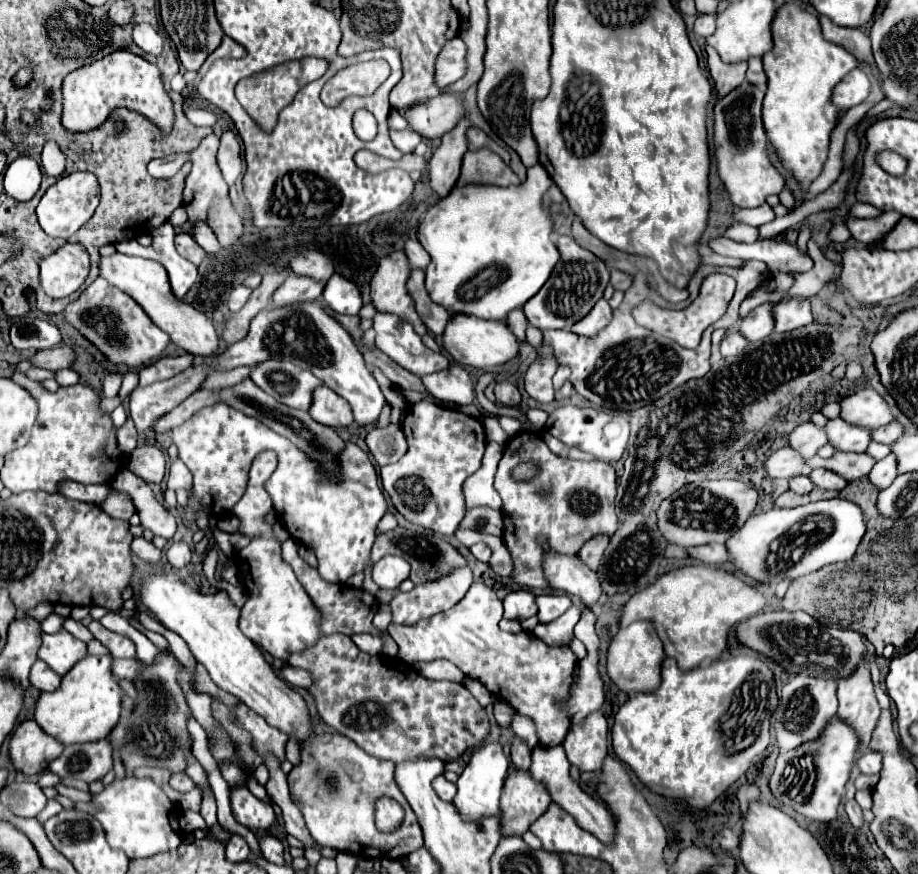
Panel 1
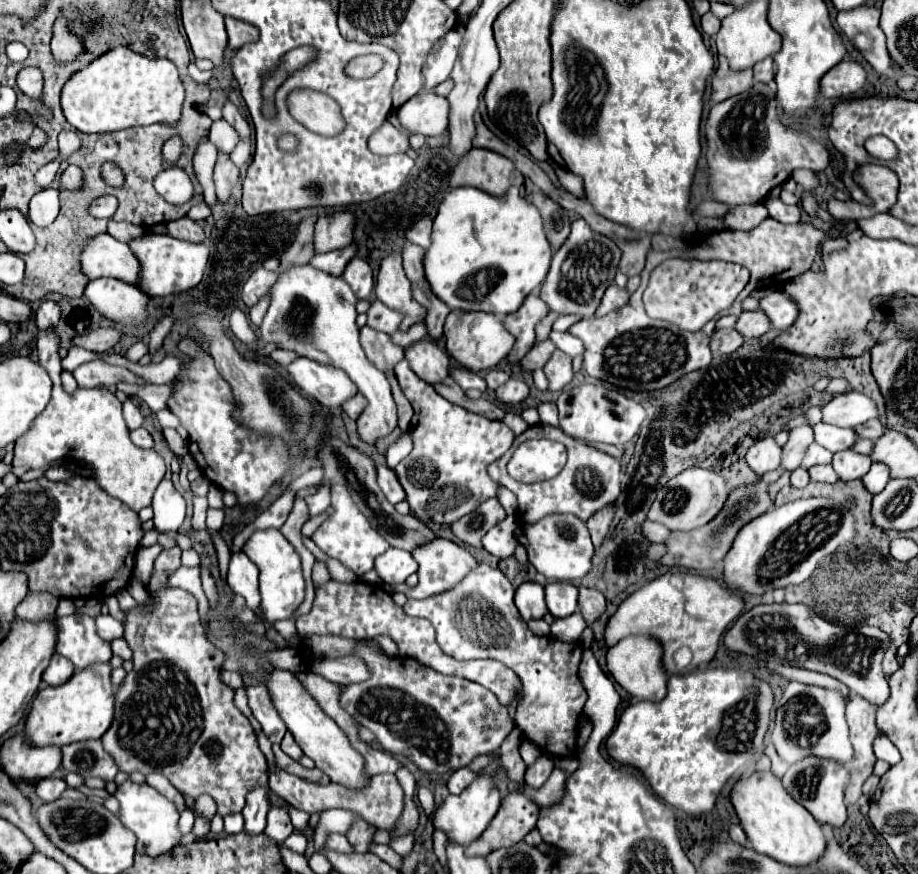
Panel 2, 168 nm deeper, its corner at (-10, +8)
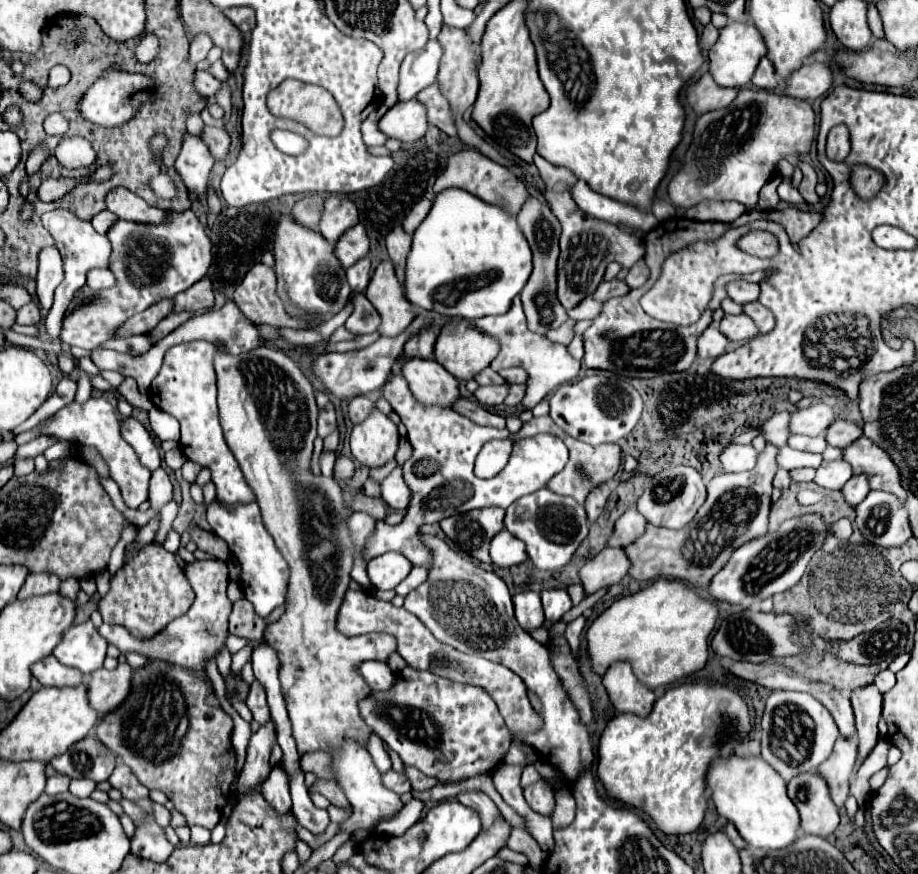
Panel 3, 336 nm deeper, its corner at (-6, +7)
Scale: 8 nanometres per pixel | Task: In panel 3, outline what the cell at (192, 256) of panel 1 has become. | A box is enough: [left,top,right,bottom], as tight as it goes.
[105,188,165,224]

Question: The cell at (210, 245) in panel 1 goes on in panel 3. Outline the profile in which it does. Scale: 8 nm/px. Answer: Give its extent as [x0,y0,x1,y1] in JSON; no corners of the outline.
[187,112,203,136]

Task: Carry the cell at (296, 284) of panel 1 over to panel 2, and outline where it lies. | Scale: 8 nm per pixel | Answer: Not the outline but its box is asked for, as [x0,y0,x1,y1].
[311,247,355,277]

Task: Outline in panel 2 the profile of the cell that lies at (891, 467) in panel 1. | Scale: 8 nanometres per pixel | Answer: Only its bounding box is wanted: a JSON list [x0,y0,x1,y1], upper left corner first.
[863,463,889,495]

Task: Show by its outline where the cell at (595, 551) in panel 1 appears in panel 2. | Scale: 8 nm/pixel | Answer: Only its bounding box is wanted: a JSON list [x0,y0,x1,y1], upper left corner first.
[587,509,613,547]

